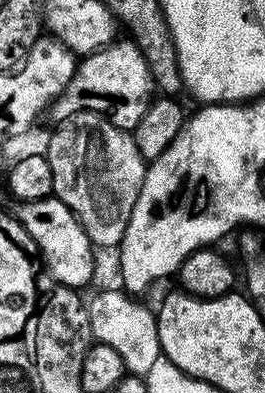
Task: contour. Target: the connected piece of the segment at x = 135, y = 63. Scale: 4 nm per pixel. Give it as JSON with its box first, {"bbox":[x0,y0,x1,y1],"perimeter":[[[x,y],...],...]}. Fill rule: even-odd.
{"bbox":[52,39,152,131],"perimeter":[[[118,39],[77,62],[68,87],[64,87],[62,96],[52,106],[52,114],[55,122],[61,123],[70,120],[75,113],[100,113],[116,127],[132,131],[151,100],[152,82],[144,55],[140,55],[133,41]]]}

